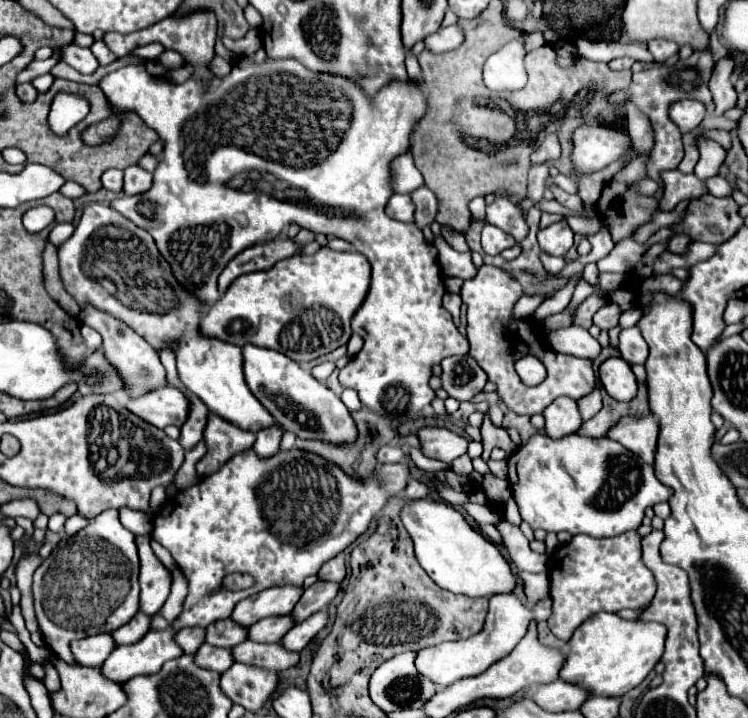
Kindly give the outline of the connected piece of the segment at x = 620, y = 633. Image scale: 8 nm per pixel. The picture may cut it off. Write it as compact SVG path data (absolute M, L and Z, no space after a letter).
M596 613L586 619L570 637L558 679L578 685L590 695L622 697L640 685L652 671L664 653L664 641L666 627L660 623L626 621L614 613Z

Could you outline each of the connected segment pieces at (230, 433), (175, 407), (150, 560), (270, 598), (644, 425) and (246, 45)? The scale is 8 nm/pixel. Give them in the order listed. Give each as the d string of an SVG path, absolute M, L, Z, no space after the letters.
M210 415L208 427L204 429L206 455L196 463L196 471L200 477L216 473L232 455L248 451L254 443L254 435L238 429L236 425L220 419L218 415Z
M158 387L156 391L150 391L148 395L142 395L140 399L130 399L126 401L126 407L138 415L140 419L148 421L150 425L158 427L158 429L166 429L168 425L176 425L176 427L182 427L188 419L188 413L190 413L190 399L176 387Z
M136 537L138 553L140 553L140 611L146 615L154 615L166 601L170 593L170 571L158 561L150 547L150 537Z
M272 587L268 591L258 593L256 597L248 597L240 601L230 619L240 627L250 627L266 617L282 617L290 615L292 607L298 603L302 595L302 587Z
M652 415L636 417L636 419L626 417L616 427L612 427L608 431L608 437L622 443L626 449L636 453L648 465L654 465L656 439L658 439L658 421Z
M257 29L249 30L246 36L240 39L240 42L227 37L222 37L221 40L227 49L239 56L249 56L263 47L260 31Z

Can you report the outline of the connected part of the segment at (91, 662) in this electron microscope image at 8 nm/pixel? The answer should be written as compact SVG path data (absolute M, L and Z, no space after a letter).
M108 633L70 643L74 661L82 667L100 667L104 663L104 659L112 653L114 647L116 645L112 643L112 635L108 635Z

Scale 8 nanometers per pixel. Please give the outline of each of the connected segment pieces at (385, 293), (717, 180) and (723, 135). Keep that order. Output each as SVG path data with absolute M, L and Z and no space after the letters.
M236 59L232 63L232 73L228 77L222 77L220 85L214 87L214 89L210 89L210 91L206 91L202 87L202 83L196 81L196 79L188 79L184 85L172 85L172 83L168 83L164 79L154 79L152 75L146 73L146 69L142 65L122 67L122 69L114 71L114 73L110 73L110 75L106 75L100 81L100 89L104 91L104 95L108 95L108 99L112 103L112 109L114 109L114 117L106 119L104 123L98 123L98 125L88 127L84 131L84 135L82 135L84 143L88 143L88 145L94 143L96 145L96 143L102 143L102 141L110 139L118 131L118 113L122 113L122 111L136 111L144 119L144 123L148 127L152 127L160 135L160 139L164 141L164 151L162 151L160 163L158 163L158 167L154 171L154 185L152 185L152 189L146 191L146 193L140 193L140 195L134 195L134 197L122 195L122 197L110 201L110 207L116 209L126 219L132 219L132 223L136 223L138 227L142 227L144 231L148 231L154 237L156 247L158 247L160 255L170 263L176 281L192 297L196 297L204 307L214 305L220 299L218 287L216 287L216 279L222 273L222 269L226 267L226 263L232 257L236 257L242 249L252 247L252 245L256 245L260 241L274 239L292 221L296 221L300 227L310 229L314 233L324 233L324 235L340 237L340 239L352 243L354 249L358 253L362 253L370 261L370 265L372 265L370 293L366 295L366 299L364 299L360 311L356 313L356 317L352 319L352 331L358 333L364 339L364 347L362 347L362 351L344 369L340 369L340 377L338 377L340 379L340 385L344 389L354 389L358 393L362 405L366 405L370 411L374 411L374 413L378 413L382 417L388 417L388 419L400 419L400 421L416 419L422 413L422 409L432 403L432 399L436 397L434 391L428 387L428 379L432 375L432 365L434 363L440 363L444 357L450 357L450 355L466 355L468 353L468 341L466 341L466 337L462 337L458 333L452 315L446 309L442 309L444 281L442 281L442 275L440 275L440 267L436 263L436 259L438 259L436 247L424 241L424 235L422 235L422 231L416 225L390 219L384 213L386 201L392 195L392 189L390 189L390 161L396 155L404 153L410 147L410 133L412 133L416 121L420 121L424 117L424 113L426 113L426 95L420 89L420 85L414 85L414 83L408 83L406 85L406 83L396 83L394 81L388 87L380 89L380 93L376 93L372 99L368 99L364 95L364 91L360 91L360 87L356 87L354 83L348 83L346 79L340 79L336 75L312 73L304 65L300 65L296 61L290 61L290 59L284 59L284 61L272 61L272 59L268 59L262 65L256 65L252 59Z
M718 175L706 179L704 185L706 185L708 193L710 193L710 195L716 195L716 197L724 197L724 195L730 195L730 193L732 193L732 185L730 185L726 179L718 177Z
M704 130L697 137L706 137L719 143L724 149L730 147L730 135L725 130Z

